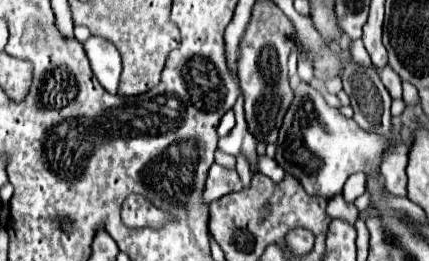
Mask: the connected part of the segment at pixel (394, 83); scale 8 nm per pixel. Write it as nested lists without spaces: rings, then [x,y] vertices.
[[[385,67],[385,69],[377,69],[379,75],[383,77],[383,85],[387,87],[387,91],[391,93],[391,97],[401,97],[401,79],[393,73],[391,67]]]

